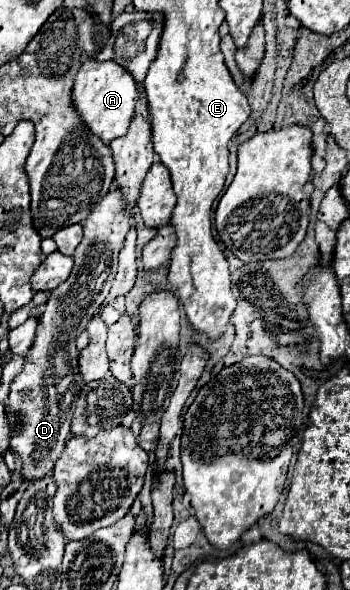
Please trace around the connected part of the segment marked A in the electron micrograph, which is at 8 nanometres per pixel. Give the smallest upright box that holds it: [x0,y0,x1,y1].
[71,59,139,145]

